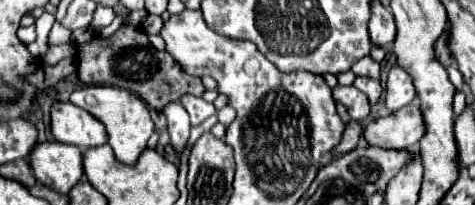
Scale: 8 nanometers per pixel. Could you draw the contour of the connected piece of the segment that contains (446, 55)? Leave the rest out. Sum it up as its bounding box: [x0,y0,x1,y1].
[435,33,451,67]

